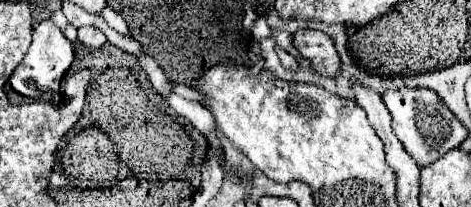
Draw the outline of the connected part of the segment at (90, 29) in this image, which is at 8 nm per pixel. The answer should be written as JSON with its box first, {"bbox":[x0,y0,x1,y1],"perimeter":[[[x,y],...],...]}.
{"bbox":[78,26,106,48],"perimeter":[[[84,26],[84,28],[78,28],[78,42],[100,48],[106,42],[106,36],[102,30],[98,30],[94,26]]]}

